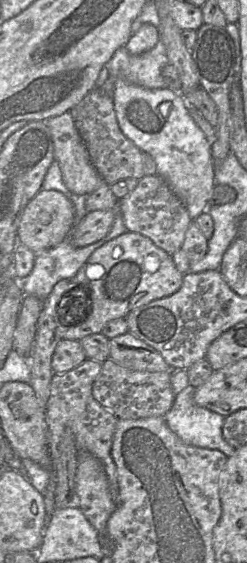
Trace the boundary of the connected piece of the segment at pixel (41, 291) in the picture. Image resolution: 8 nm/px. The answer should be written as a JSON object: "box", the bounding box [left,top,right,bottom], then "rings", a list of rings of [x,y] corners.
{"box":[18,204,127,300],"rings":[[[119,204],[114,210],[115,219],[112,228],[109,233],[101,240],[85,247],[75,247],[72,244],[70,233],[70,235],[59,245],[50,248],[43,253],[35,253],[36,257],[31,273],[23,280],[18,280],[24,294],[33,295],[41,300],[45,300],[57,282],[63,279],[72,279],[96,249],[127,232],[121,213],[119,212]]]}

